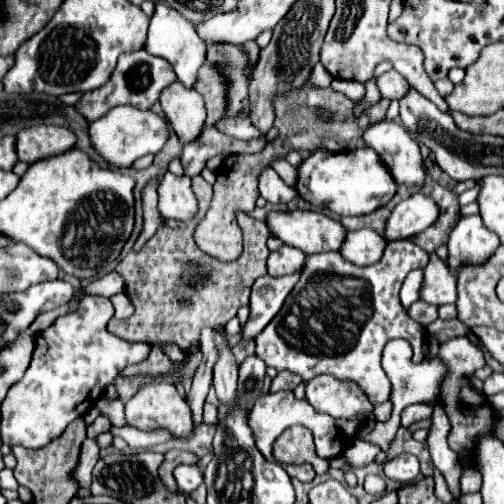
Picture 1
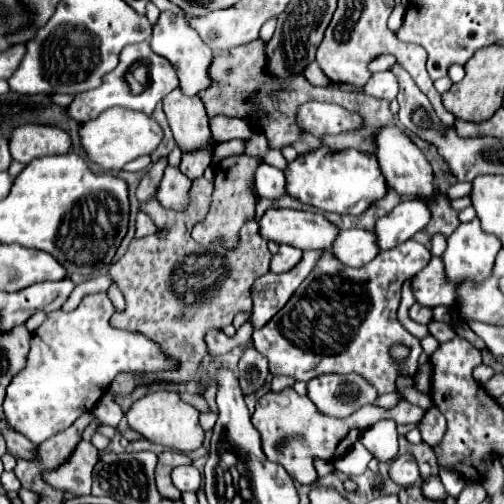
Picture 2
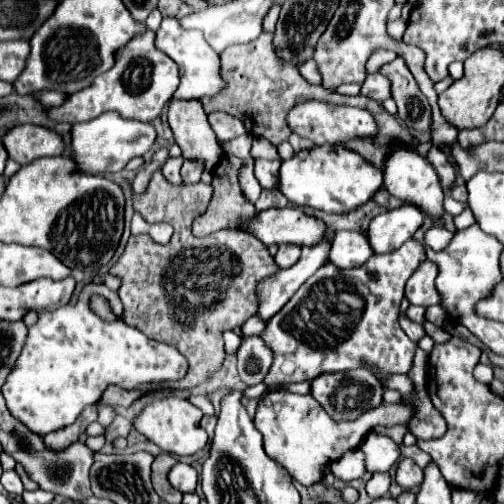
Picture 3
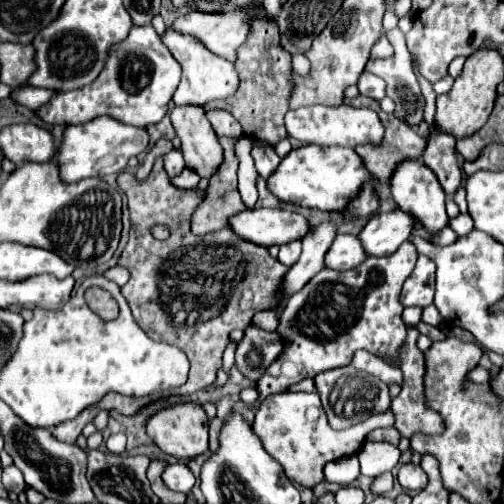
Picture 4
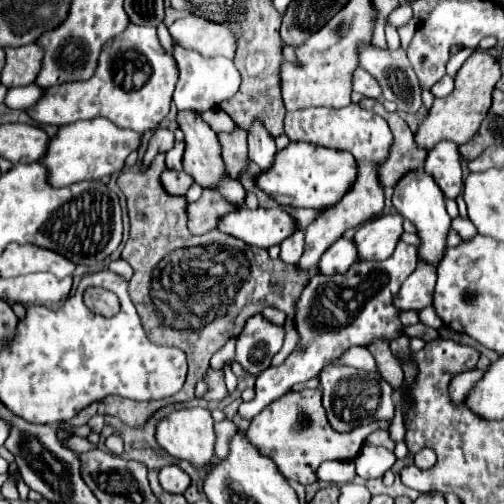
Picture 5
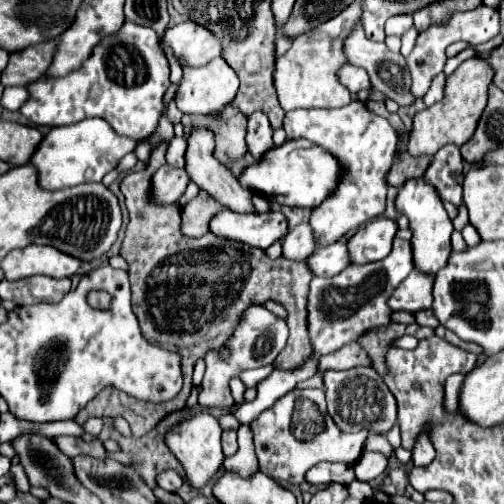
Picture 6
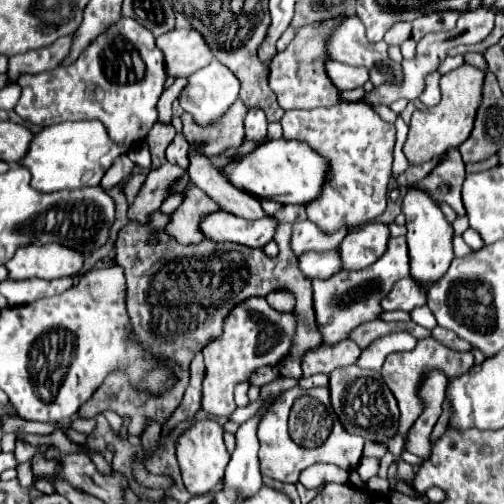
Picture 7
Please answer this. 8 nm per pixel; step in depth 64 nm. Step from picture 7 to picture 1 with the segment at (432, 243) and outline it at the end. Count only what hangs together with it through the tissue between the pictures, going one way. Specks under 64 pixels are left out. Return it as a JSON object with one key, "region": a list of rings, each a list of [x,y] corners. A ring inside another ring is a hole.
{"region":[[[376,122],[362,134],[366,146],[376,150],[388,170],[392,172],[396,184],[400,186],[422,186],[426,178],[426,168],[420,156],[416,140],[408,130],[396,122]]]}

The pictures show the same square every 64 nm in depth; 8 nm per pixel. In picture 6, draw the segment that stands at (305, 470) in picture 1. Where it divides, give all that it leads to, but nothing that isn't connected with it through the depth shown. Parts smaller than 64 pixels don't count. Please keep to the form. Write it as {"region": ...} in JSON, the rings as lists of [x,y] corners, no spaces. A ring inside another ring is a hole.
{"region":[[[292,390],[286,396],[282,396],[272,408],[264,410],[256,420],[252,420],[250,428],[252,428],[252,436],[254,436],[254,448],[256,448],[256,456],[260,462],[260,468],[264,468],[266,474],[270,474],[272,478],[280,480],[280,482],[288,482],[288,484],[302,484],[306,478],[306,472],[316,466],[318,462],[342,462],[342,464],[354,464],[362,450],[364,450],[364,440],[368,436],[368,430],[360,430],[356,434],[350,434],[350,440],[344,440],[344,434],[338,432],[324,432],[326,430],[326,400],[324,400],[324,390]],[[298,400],[298,410],[302,410],[302,426],[306,428],[322,428],[322,420],[324,420],[324,428],[322,430],[314,430],[314,432],[298,432],[292,428],[292,414],[294,414],[294,406]]]}

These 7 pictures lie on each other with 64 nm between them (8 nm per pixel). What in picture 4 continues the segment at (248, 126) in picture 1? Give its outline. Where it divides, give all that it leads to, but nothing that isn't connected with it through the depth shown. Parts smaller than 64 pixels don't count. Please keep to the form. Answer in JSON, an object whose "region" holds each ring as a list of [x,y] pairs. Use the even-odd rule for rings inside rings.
{"region":[[[210,110],[210,112],[206,112],[206,116],[212,122],[212,128],[218,136],[240,138],[244,134],[240,122],[232,114],[228,114],[226,110]]]}

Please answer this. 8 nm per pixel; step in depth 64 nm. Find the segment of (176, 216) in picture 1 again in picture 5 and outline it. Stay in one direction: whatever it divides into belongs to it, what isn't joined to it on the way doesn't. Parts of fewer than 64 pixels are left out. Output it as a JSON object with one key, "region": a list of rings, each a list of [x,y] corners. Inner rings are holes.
{"region":[[[176,142],[170,152],[166,152],[166,168],[170,170],[182,170],[182,154],[184,154],[184,144]]]}

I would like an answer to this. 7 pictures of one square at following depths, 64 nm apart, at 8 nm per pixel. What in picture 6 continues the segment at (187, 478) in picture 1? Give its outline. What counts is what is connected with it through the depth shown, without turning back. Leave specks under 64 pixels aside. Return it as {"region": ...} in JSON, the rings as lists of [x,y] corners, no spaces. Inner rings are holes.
{"region":[[[166,470],[166,472],[160,472],[156,476],[156,484],[168,492],[178,492],[180,486],[184,484],[184,478],[174,470]]]}

